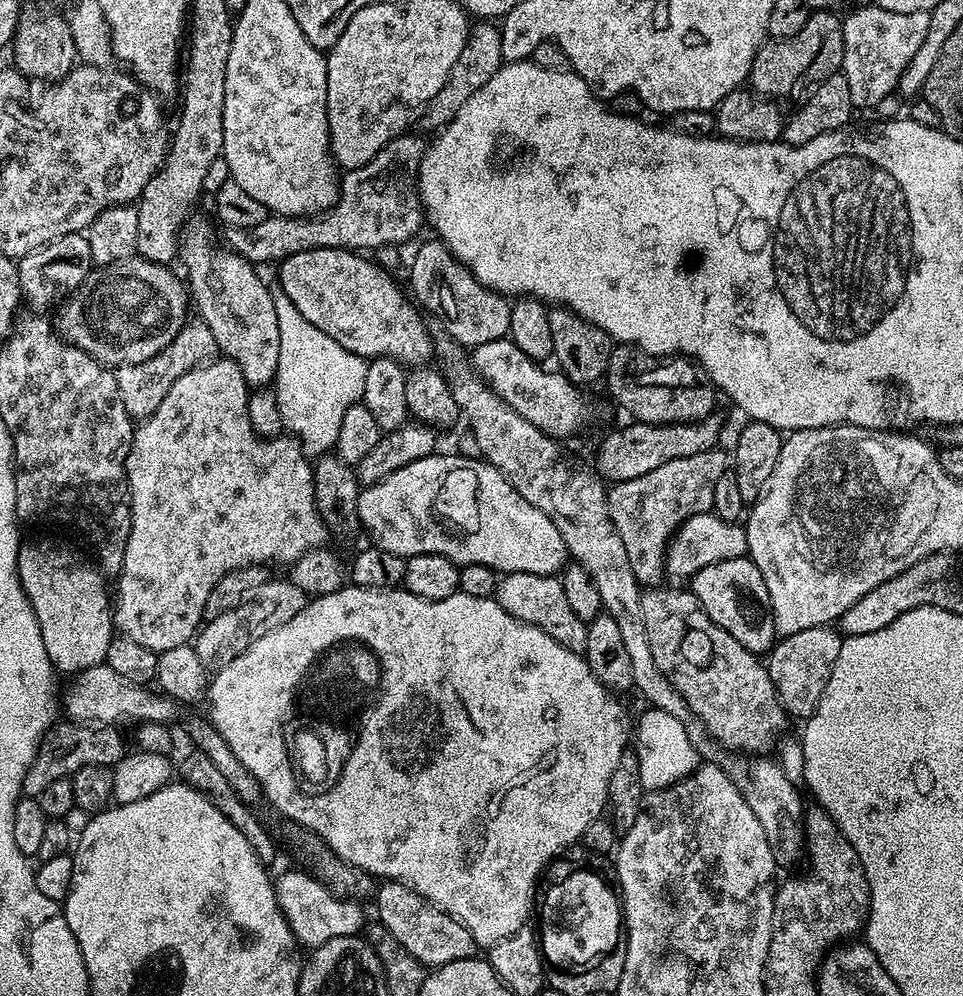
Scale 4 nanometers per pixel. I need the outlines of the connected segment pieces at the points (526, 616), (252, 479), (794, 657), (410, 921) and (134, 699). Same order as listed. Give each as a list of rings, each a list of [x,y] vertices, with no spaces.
[[[510,572],[501,575],[496,582],[494,599],[506,614],[510,614],[518,622],[534,626],[542,630],[542,634],[550,634],[558,646],[566,646],[566,650],[583,653],[586,646],[588,625],[574,614],[562,590],[559,575],[543,576],[542,574],[526,574],[525,572]]]
[[[213,358],[182,374],[182,378],[178,378],[178,382],[174,382],[170,390],[166,390],[166,398],[162,398],[162,402],[149,411],[152,413],[141,424],[139,421],[135,425],[128,455],[128,495],[132,506],[132,529],[126,542],[122,570],[115,581],[117,584],[116,592],[114,588],[114,628],[119,635],[134,638],[138,646],[146,646],[157,654],[174,650],[174,646],[187,644],[197,635],[204,620],[206,598],[210,598],[210,590],[216,588],[216,584],[223,576],[239,568],[267,565],[267,560],[291,566],[305,552],[319,549],[325,543],[323,540],[330,535],[330,529],[324,524],[315,506],[313,465],[303,446],[291,434],[279,434],[271,438],[257,436],[250,426],[249,395],[248,384],[242,378],[242,370],[238,370],[236,363],[227,358]]]
[[[821,626],[798,630],[794,634],[777,639],[773,644],[771,652],[766,656],[766,667],[770,682],[774,682],[780,705],[789,717],[807,718],[814,714],[822,698],[822,690],[826,690],[826,682],[830,682],[834,662],[838,662],[841,639],[841,633],[835,627]]]
[[[397,880],[383,881],[377,887],[374,893],[375,904],[376,912],[380,915],[377,916],[379,923],[384,924],[386,930],[390,930],[390,934],[394,934],[394,938],[398,938],[398,942],[402,942],[402,946],[406,946],[406,950],[410,954],[414,954],[414,958],[418,958],[418,962],[429,969],[435,970],[450,962],[467,960],[475,953],[472,951],[477,951],[478,945],[474,942],[471,928],[467,928],[466,925],[454,919],[450,914],[446,914],[442,909],[436,908],[433,904],[423,900],[413,888],[399,884]]]
[[[107,662],[87,668],[73,680],[76,681],[69,686],[68,693],[62,696],[63,711],[65,708],[73,721],[88,726],[137,726],[143,723],[168,724],[176,716],[175,699],[163,694],[155,696],[151,687],[130,682],[130,678],[122,678],[122,674],[110,670]]]

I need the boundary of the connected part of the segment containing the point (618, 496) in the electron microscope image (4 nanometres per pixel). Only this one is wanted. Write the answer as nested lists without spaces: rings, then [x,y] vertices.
[[[719,447],[711,448],[702,454],[690,454],[690,458],[674,458],[674,462],[666,462],[666,466],[658,466],[658,470],[650,470],[650,474],[642,474],[642,478],[630,478],[621,484],[613,483],[607,489],[608,513],[610,522],[614,522],[614,530],[618,538],[622,538],[622,546],[626,548],[626,558],[630,560],[630,570],[641,586],[656,586],[666,576],[665,552],[670,539],[675,536],[681,526],[692,516],[712,512],[714,502],[714,485],[718,478],[729,471],[730,456],[720,452]]]

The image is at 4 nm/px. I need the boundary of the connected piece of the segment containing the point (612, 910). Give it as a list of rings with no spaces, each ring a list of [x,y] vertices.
[[[572,872],[552,884],[544,892],[544,901],[539,901],[540,928],[538,943],[541,957],[556,970],[580,970],[590,962],[592,954],[607,950],[612,952],[622,936],[622,904],[617,893],[594,872]]]

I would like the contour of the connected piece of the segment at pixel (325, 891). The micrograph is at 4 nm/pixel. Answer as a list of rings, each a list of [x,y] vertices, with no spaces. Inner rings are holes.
[[[307,871],[284,872],[274,880],[276,905],[282,910],[290,930],[297,941],[311,950],[330,942],[334,938],[357,935],[365,927],[364,912],[359,903],[335,896],[325,884],[319,884],[315,876]]]

